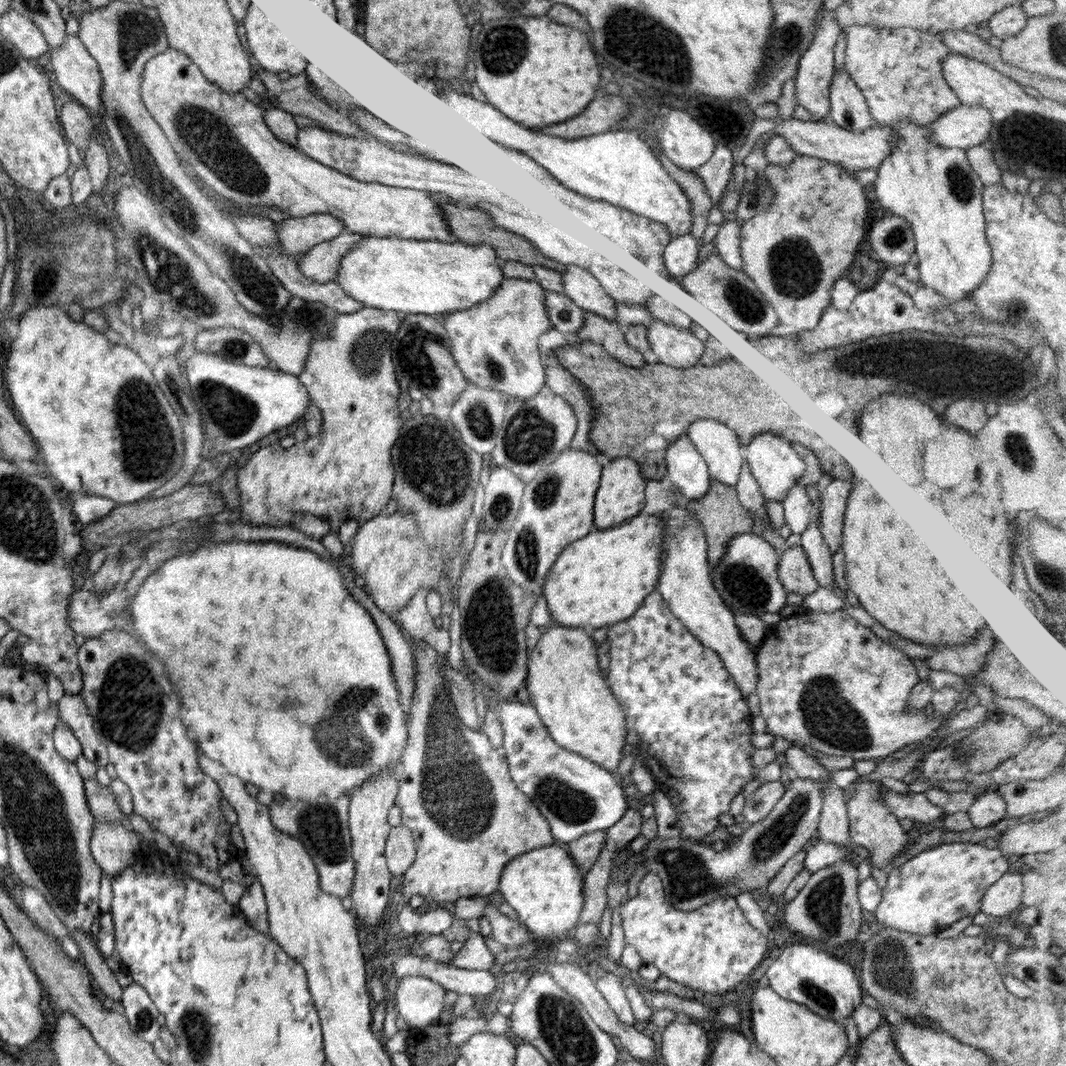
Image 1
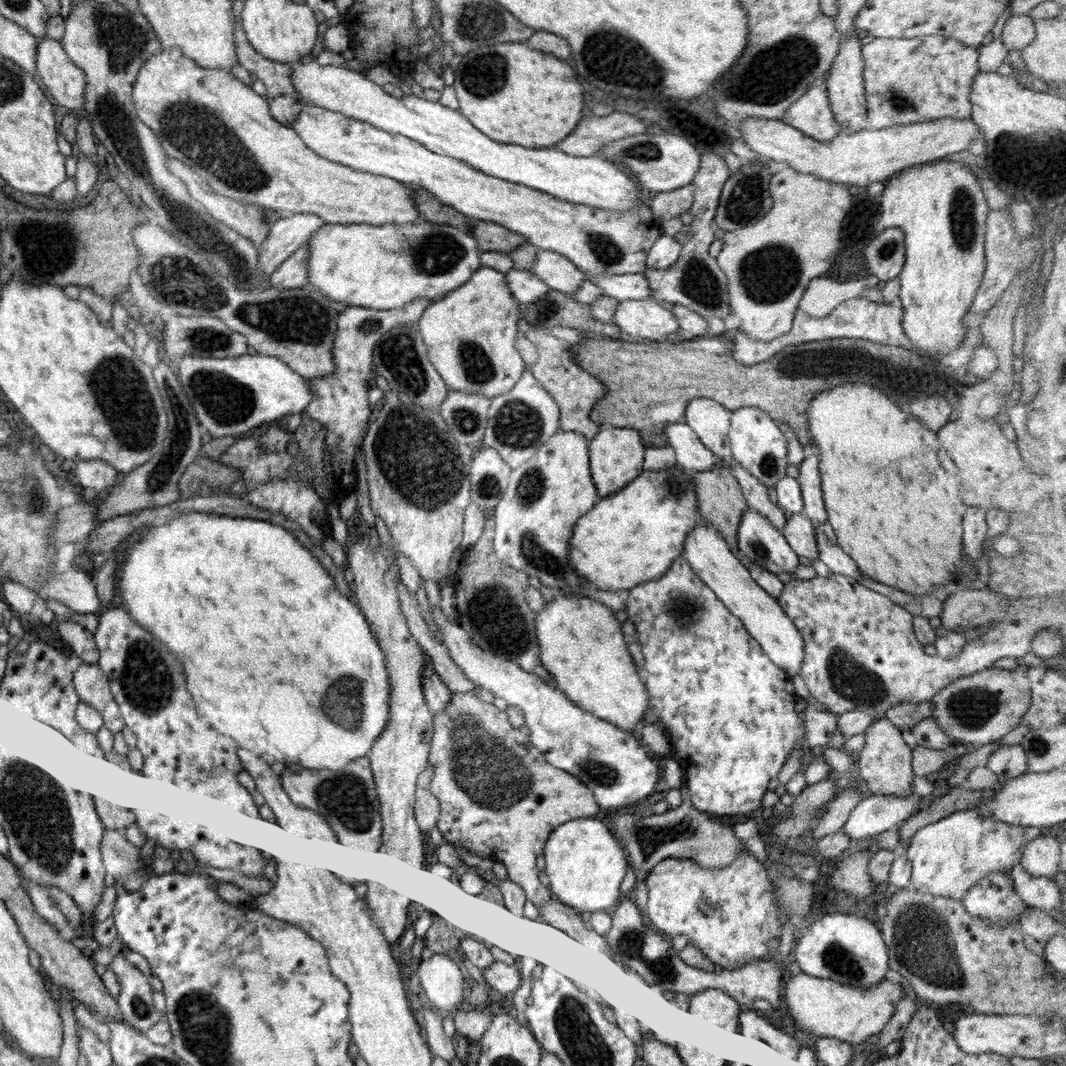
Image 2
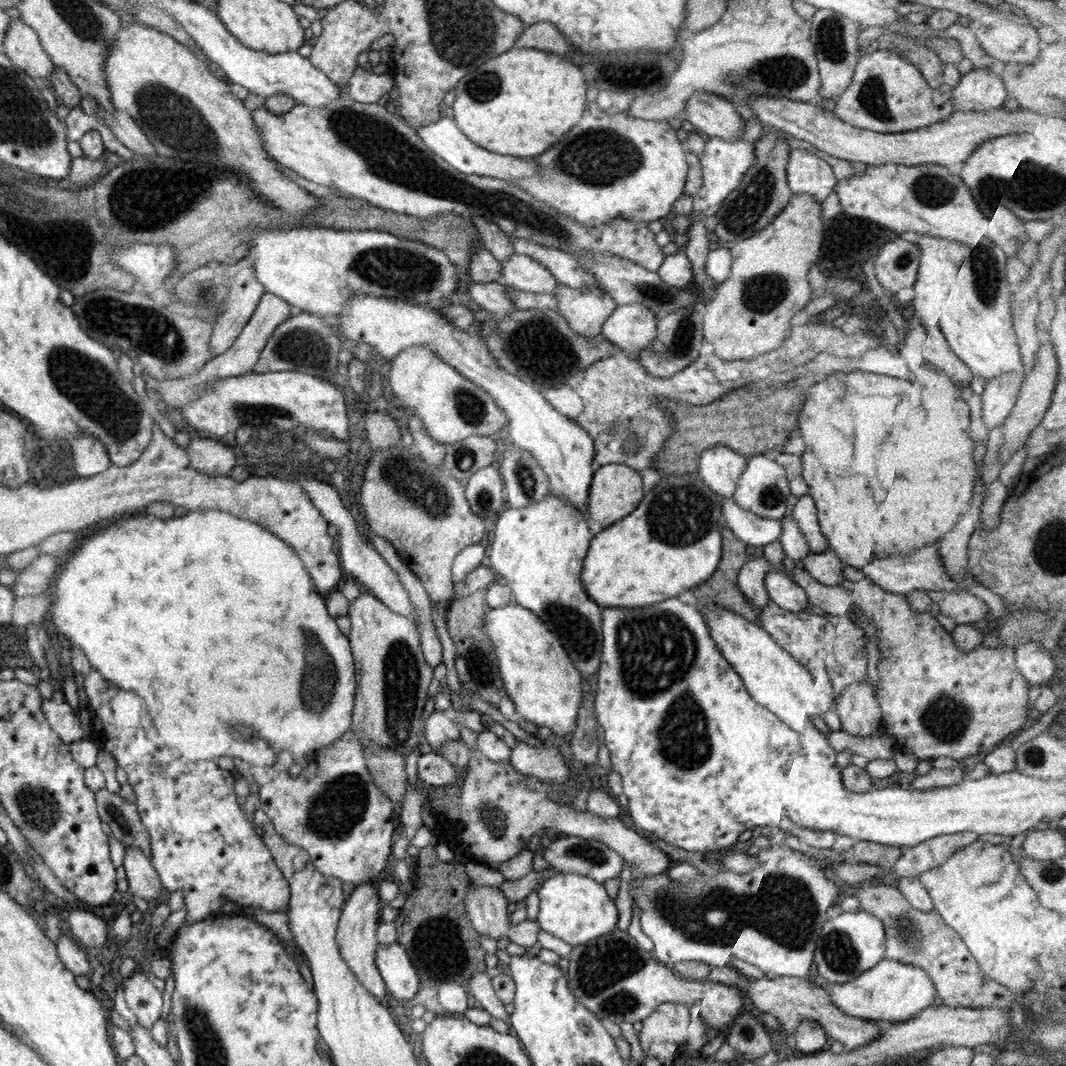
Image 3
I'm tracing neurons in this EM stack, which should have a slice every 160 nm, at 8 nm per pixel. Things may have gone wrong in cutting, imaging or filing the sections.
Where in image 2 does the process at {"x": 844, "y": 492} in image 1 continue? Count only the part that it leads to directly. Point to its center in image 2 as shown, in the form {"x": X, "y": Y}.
{"x": 809, "y": 476}

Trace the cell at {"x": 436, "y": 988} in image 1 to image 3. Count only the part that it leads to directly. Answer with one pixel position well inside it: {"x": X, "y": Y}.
{"x": 402, "y": 980}

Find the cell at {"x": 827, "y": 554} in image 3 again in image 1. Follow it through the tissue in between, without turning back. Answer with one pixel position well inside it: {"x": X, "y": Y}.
{"x": 794, "y": 573}

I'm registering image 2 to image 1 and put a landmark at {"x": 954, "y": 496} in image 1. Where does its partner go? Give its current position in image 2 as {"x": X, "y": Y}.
{"x": 918, "y": 498}

